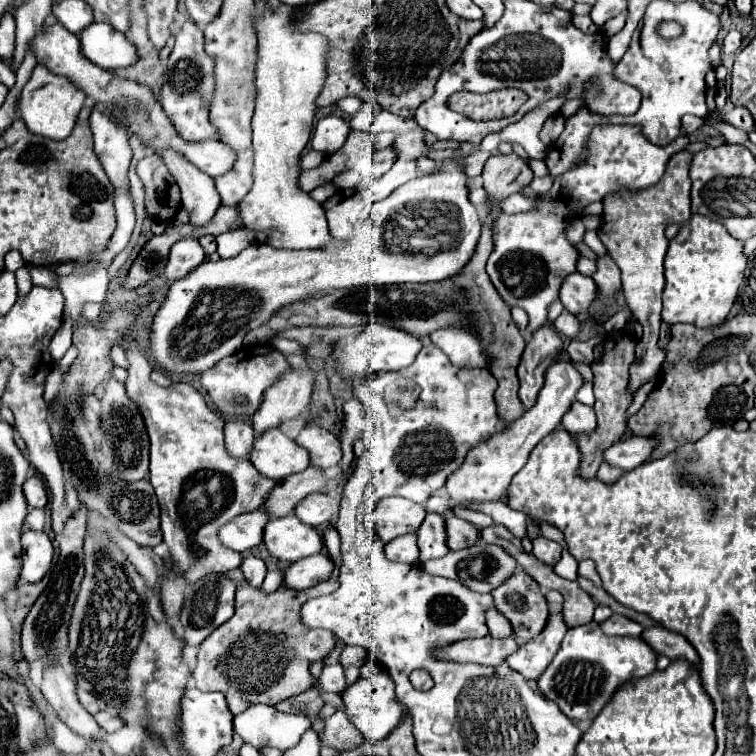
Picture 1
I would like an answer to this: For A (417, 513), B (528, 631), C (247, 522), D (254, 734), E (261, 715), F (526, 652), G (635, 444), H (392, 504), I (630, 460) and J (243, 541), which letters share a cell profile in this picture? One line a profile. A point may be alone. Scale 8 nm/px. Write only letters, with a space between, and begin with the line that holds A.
A H
B
C J
D E
F
G I

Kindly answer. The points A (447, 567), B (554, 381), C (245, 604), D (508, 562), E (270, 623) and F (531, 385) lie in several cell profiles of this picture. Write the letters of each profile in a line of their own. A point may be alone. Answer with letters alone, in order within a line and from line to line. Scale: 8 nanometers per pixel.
A D
B
C E
F

